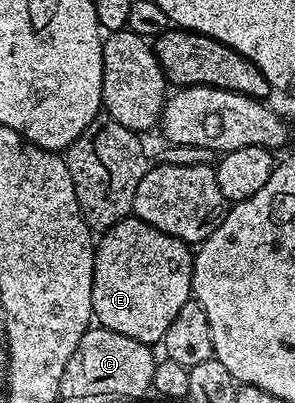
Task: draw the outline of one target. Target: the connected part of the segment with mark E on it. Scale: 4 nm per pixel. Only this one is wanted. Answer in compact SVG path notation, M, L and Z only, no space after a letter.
M140 218L121 219L113 228L102 231L95 248L91 297L94 321L102 329L129 336L129 340L162 343L177 312L192 301L194 267L195 256L188 243L145 224Z

